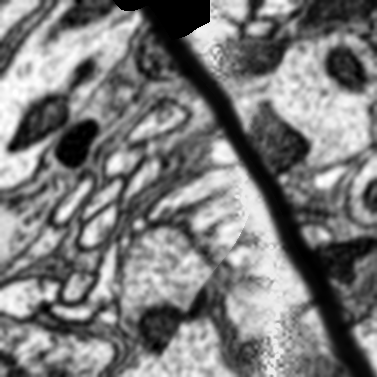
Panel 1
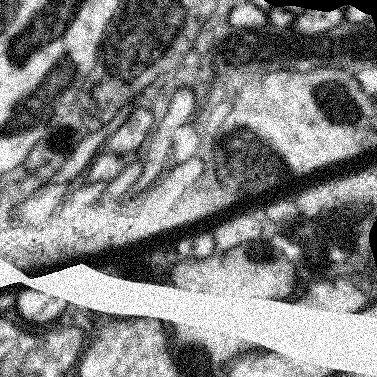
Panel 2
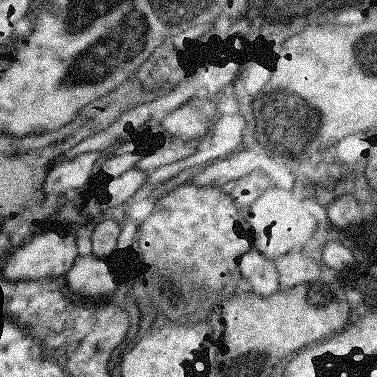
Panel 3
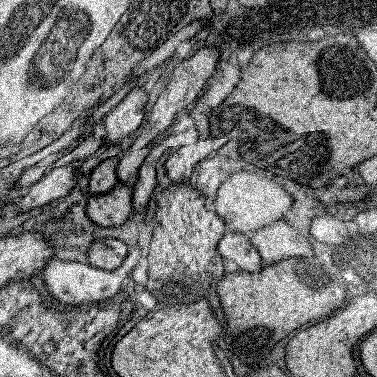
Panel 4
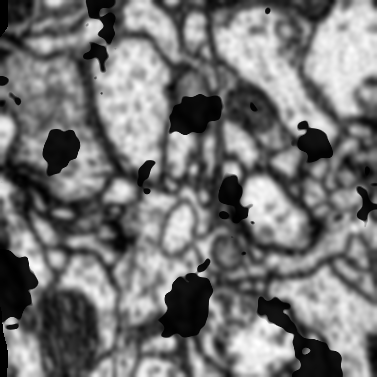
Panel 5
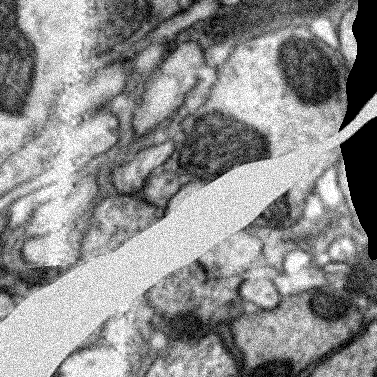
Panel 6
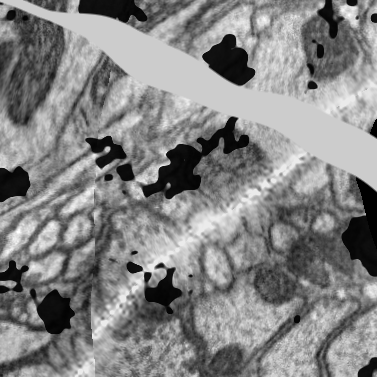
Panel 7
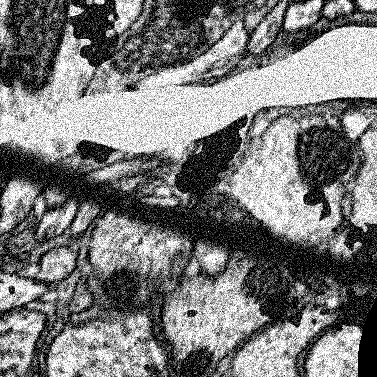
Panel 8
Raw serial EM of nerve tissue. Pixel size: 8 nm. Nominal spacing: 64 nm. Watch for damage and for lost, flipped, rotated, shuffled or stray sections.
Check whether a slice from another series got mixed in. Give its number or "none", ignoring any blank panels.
5

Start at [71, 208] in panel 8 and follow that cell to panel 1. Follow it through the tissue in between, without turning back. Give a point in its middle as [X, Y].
[97, 230]

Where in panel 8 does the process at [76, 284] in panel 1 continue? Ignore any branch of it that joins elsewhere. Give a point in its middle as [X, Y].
[57, 266]

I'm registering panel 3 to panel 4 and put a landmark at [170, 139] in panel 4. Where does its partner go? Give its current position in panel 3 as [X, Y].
[239, 153]

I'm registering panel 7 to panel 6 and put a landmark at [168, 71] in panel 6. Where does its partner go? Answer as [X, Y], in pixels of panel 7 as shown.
[210, 40]

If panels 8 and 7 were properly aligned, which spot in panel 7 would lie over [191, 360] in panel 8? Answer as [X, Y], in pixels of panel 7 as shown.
[222, 354]

